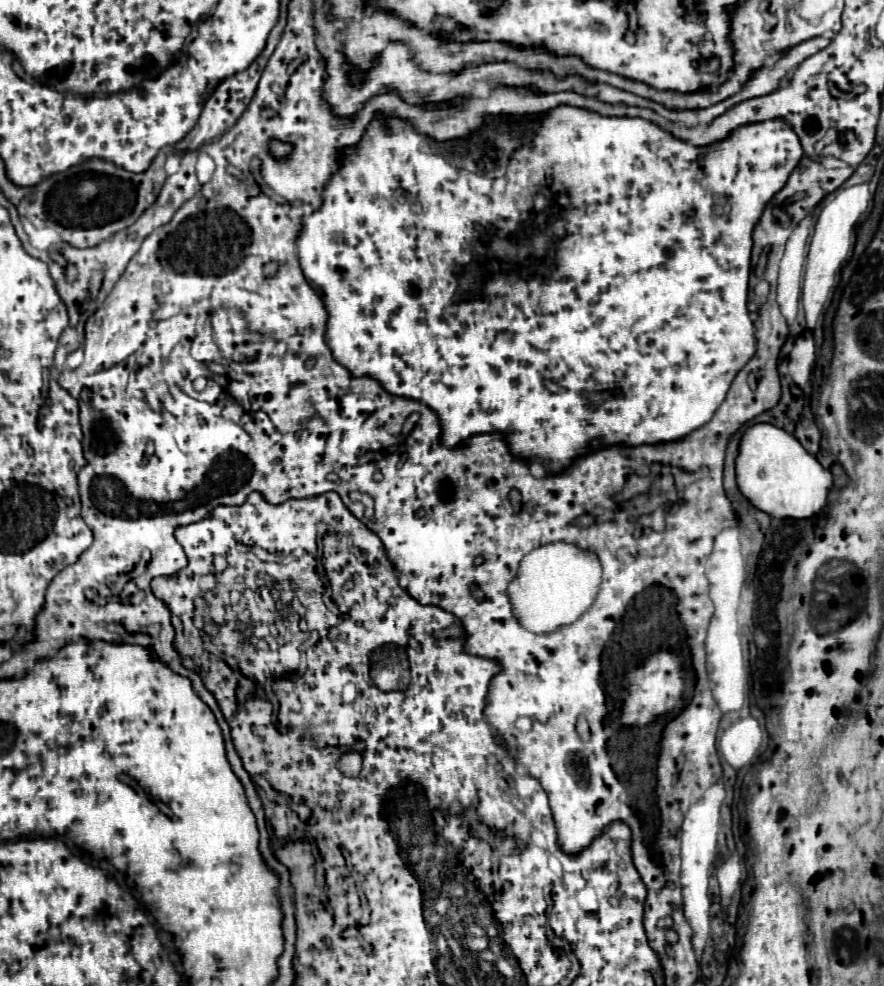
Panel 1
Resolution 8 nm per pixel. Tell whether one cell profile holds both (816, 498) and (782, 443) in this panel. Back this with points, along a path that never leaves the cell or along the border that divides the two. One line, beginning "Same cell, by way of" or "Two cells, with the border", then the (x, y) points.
Same cell, by way of (793, 472)

